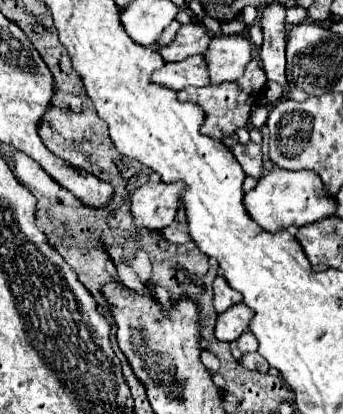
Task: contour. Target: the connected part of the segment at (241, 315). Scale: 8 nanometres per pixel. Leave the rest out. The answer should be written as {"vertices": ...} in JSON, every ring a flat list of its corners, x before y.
{"vertices":[[237,303,219,315,215,325,215,337,219,341,235,341,249,329,249,321,253,319,253,311,245,303]]}

